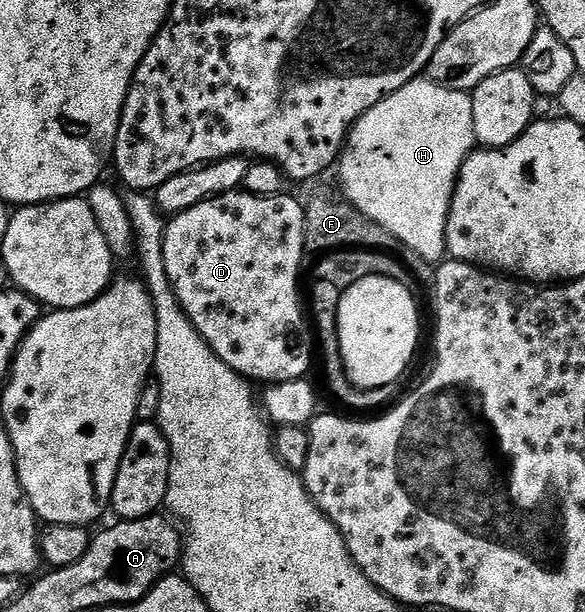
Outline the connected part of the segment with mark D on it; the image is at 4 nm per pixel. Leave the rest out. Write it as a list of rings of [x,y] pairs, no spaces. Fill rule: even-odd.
[[[246,191],[218,193],[174,214],[167,221],[163,248],[171,289],[205,343],[235,373],[252,382],[272,385],[306,378],[311,369],[311,341],[313,345],[305,305],[299,302],[299,268],[307,249],[305,205],[295,197],[283,196],[258,197]]]

